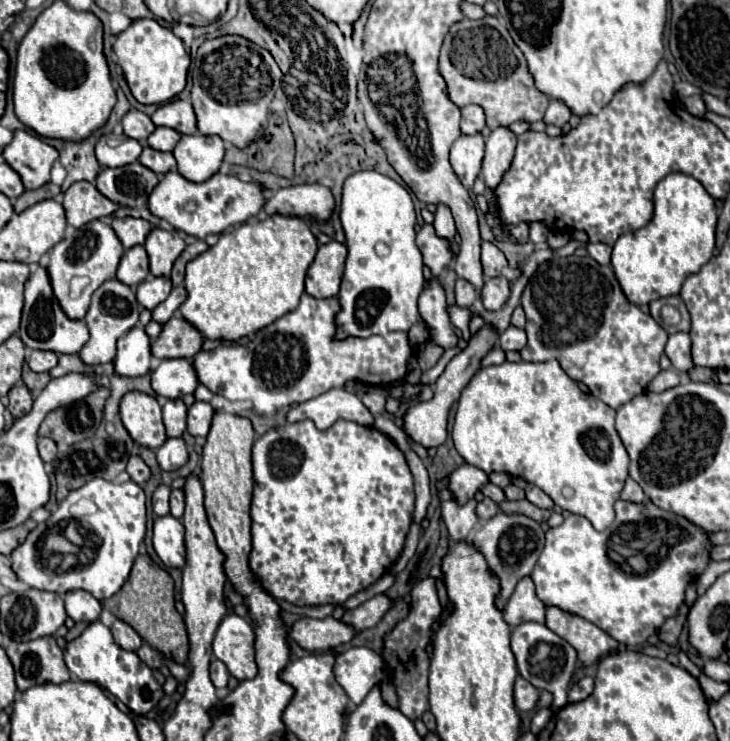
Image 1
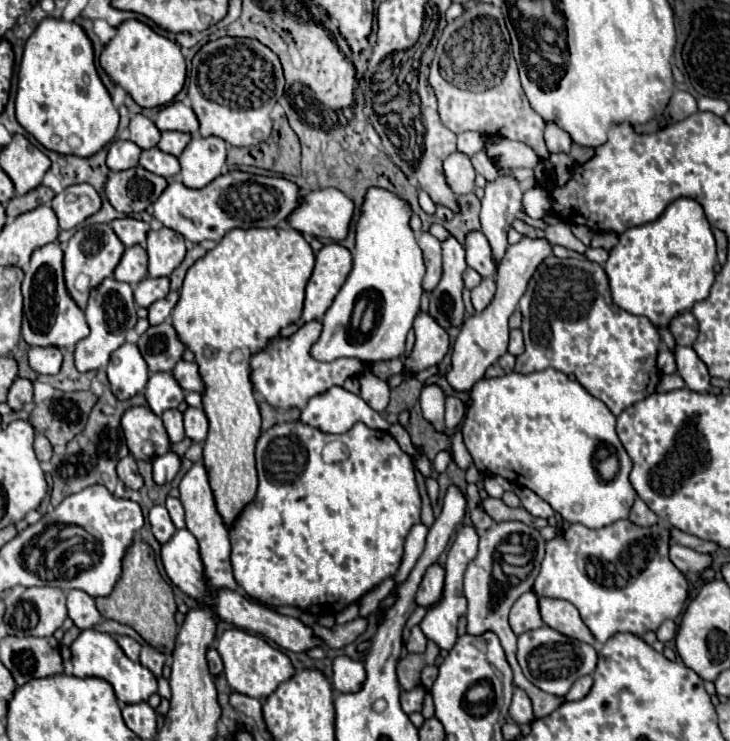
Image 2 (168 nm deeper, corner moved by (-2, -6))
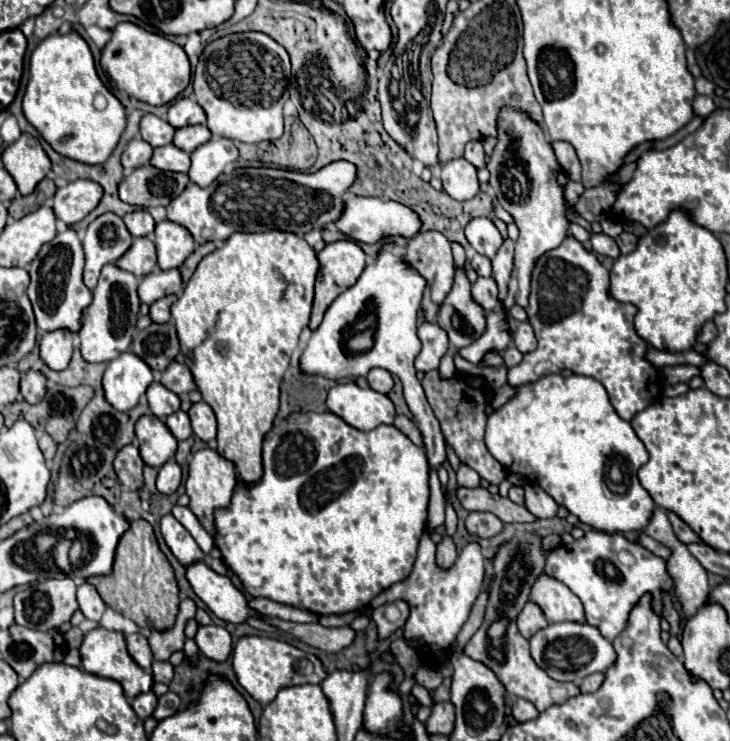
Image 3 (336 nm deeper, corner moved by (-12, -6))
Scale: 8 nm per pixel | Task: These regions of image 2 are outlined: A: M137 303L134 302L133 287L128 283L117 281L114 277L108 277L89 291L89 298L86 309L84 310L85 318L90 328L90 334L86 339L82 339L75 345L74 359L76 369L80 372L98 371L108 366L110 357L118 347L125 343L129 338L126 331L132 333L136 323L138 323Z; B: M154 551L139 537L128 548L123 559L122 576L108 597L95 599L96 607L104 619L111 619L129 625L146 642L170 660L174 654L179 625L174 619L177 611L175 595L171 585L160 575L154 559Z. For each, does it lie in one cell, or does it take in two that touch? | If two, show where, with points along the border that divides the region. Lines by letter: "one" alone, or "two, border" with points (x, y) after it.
A: one
B: one

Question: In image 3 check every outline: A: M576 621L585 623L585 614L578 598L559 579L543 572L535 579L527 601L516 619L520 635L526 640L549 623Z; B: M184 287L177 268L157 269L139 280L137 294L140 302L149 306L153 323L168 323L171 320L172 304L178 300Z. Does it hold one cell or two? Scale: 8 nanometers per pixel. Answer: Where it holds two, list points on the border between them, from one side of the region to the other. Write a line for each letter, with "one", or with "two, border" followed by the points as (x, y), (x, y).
A: two, border (529, 600), (543, 612), (543, 616), (549, 622)
B: two, border (178, 296), (167, 294), (148, 305)

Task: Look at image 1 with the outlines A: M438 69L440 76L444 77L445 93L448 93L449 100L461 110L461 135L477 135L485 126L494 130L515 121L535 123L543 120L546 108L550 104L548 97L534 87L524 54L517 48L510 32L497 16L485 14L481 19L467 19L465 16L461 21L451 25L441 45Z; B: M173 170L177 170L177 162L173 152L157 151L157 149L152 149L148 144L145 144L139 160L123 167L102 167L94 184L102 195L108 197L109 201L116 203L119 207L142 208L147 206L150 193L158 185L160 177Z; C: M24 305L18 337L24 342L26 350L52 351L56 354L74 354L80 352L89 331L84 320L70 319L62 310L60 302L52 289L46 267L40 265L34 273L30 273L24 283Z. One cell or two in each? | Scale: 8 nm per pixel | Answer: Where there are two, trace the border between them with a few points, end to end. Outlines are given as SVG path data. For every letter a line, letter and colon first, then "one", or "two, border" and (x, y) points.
A: two, border (461, 110), (467, 104), (477, 104), (483, 110), (486, 125)
B: two, border (139, 159), (149, 168), (159, 177)
C: one

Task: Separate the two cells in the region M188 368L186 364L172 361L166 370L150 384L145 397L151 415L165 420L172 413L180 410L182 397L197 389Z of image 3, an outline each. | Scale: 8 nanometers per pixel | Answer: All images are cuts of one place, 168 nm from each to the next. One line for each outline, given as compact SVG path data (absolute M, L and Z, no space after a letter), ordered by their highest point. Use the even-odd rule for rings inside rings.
M172 361L166 370L158 375L157 379L167 389L172 390L179 397L184 397L190 391L197 389L191 375L189 367L186 364L180 364Z
M157 378L148 387L145 397L147 398L147 405L149 405L151 415L158 417L158 419L165 420L172 413L180 410L181 407L182 397L160 384Z

